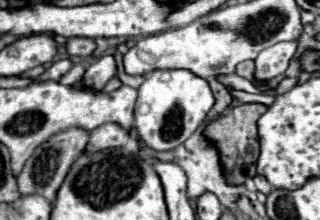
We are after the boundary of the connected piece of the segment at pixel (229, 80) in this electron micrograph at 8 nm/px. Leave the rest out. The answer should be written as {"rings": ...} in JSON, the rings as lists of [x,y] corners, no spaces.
{"rings":[[[219,76],[219,80],[225,84],[225,86],[231,86],[231,88],[237,88],[237,90],[245,90],[245,92],[259,92],[259,88],[255,84],[251,84],[249,80],[241,78],[241,76]]]}

